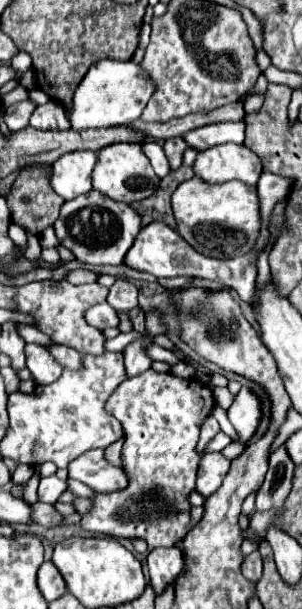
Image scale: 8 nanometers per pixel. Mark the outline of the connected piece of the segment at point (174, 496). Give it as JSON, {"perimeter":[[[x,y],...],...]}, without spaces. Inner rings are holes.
{"perimeter":[[[148,369],[136,377],[126,379],[106,401],[106,411],[114,415],[124,429],[124,447],[122,447],[122,469],[128,479],[128,485],[122,491],[114,493],[94,493],[90,497],[92,509],[82,515],[82,529],[92,533],[104,533],[116,539],[144,539],[148,551],[158,547],[174,547],[180,543],[192,527],[190,517],[190,493],[196,487],[196,471],[200,455],[194,451],[200,435],[200,427],[206,417],[216,407],[212,391],[198,379],[182,379],[174,373],[158,373]]]}

